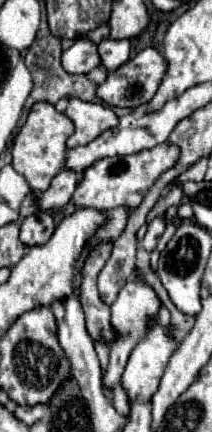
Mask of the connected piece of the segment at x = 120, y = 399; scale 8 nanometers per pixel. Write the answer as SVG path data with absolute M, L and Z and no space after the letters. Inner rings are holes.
M121 382L113 388L113 406L121 416L129 414L129 398L127 398L127 390L123 388Z

